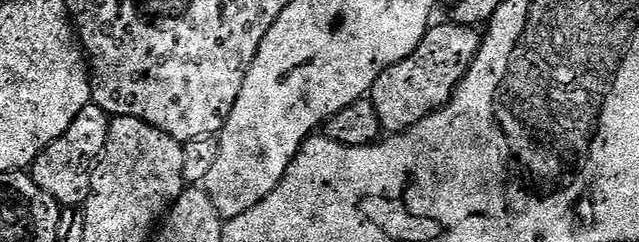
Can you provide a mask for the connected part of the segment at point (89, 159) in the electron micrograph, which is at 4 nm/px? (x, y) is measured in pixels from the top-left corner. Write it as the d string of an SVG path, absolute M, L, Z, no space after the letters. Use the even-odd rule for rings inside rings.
M95 105L84 107L82 113L74 117L70 129L66 129L66 133L55 139L32 163L32 179L43 191L50 193L61 208L79 208L88 202L88 195L92 192L92 174L96 172L96 165L106 149L109 133L110 116Z

